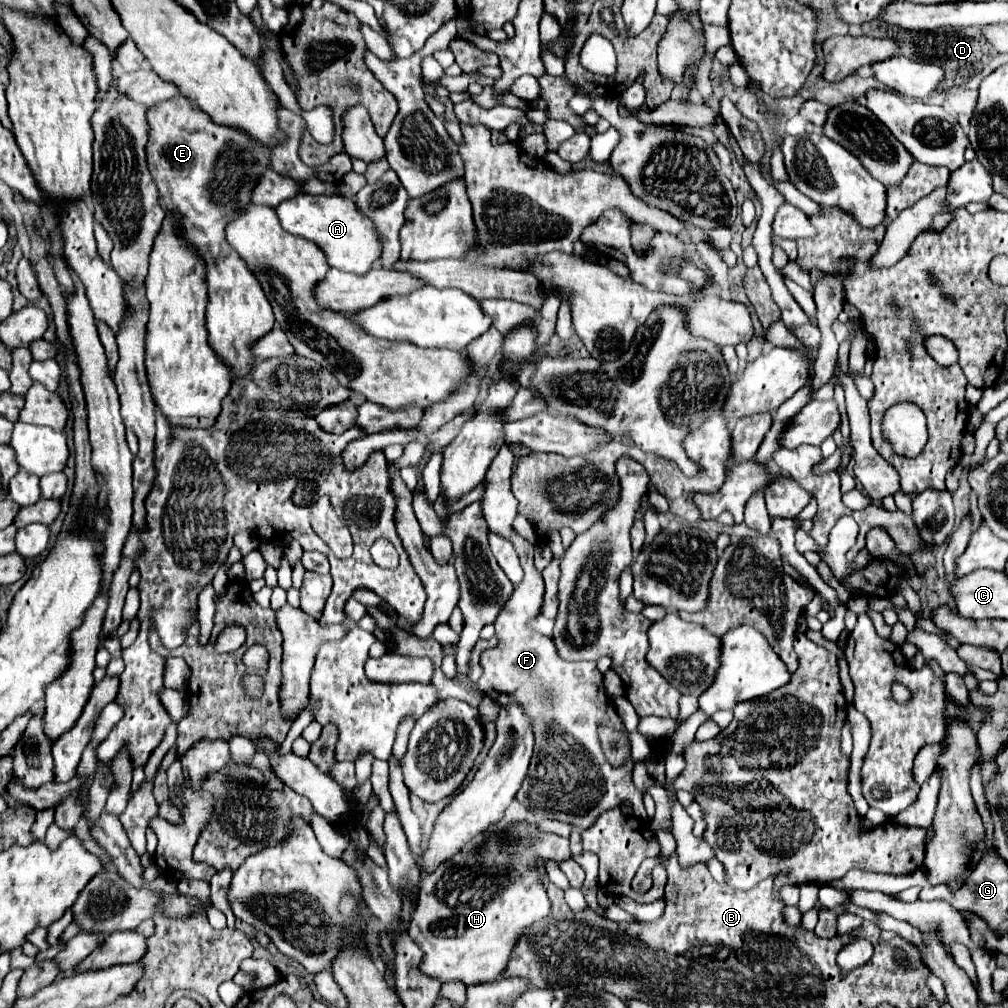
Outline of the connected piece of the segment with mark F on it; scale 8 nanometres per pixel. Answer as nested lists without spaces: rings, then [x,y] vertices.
[[[502,446],[486,472],[482,510],[490,530],[512,540],[524,568],[524,580],[516,586],[512,600],[504,604],[504,612],[496,618],[494,626],[500,644],[482,652],[480,664],[484,674],[476,686],[502,706],[520,704],[532,720],[534,754],[516,800],[540,818],[568,818],[566,822],[580,830],[590,828],[602,812],[620,806],[622,800],[633,804],[636,818],[648,822],[643,797],[632,784],[632,762],[628,760],[624,766],[612,768],[600,750],[598,724],[614,728],[624,728],[624,724],[604,692],[596,662],[566,662],[556,654],[552,638],[528,630],[528,622],[540,614],[544,582],[534,568],[534,546],[512,530],[516,518],[516,500],[510,490],[512,468],[514,456],[508,446]]]

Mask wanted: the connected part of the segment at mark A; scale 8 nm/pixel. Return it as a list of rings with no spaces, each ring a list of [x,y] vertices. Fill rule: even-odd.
[[[298,194],[278,204],[276,214],[286,232],[312,240],[326,254],[332,268],[344,272],[368,272],[382,254],[374,224],[366,216],[360,216],[356,204],[344,196]]]

